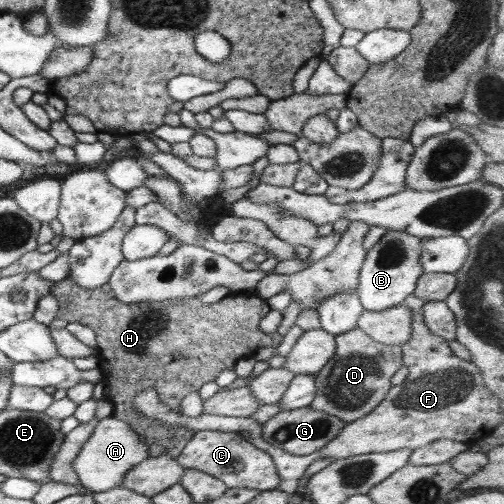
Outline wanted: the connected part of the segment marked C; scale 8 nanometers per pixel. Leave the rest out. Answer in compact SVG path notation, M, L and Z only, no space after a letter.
M202 430L195 432L191 440L178 456L177 461L185 469L205 472L221 480L227 488L247 488L257 491L275 489L280 484L281 475L267 452L256 448L238 433Z

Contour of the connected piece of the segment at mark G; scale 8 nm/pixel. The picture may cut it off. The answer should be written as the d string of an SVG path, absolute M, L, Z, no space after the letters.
M311 405L294 410L283 410L262 424L262 439L275 448L296 456L306 456L325 448L342 431L346 421L336 416L314 410Z

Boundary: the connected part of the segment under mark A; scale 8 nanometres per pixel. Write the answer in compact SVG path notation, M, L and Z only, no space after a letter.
M113 416L98 421L95 429L72 461L72 468L77 472L82 485L94 492L104 492L120 487L127 472L150 457L150 447L140 435L134 433L127 422Z

